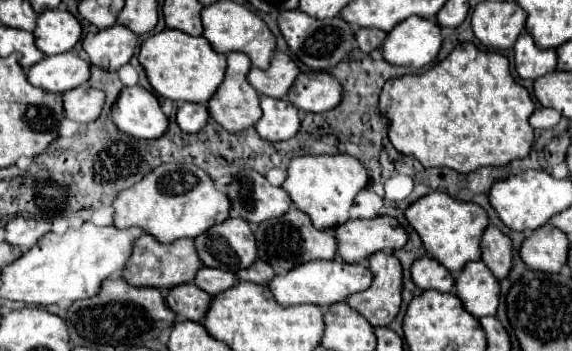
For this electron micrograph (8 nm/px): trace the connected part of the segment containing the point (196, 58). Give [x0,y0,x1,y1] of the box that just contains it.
[139,29,227,103]

